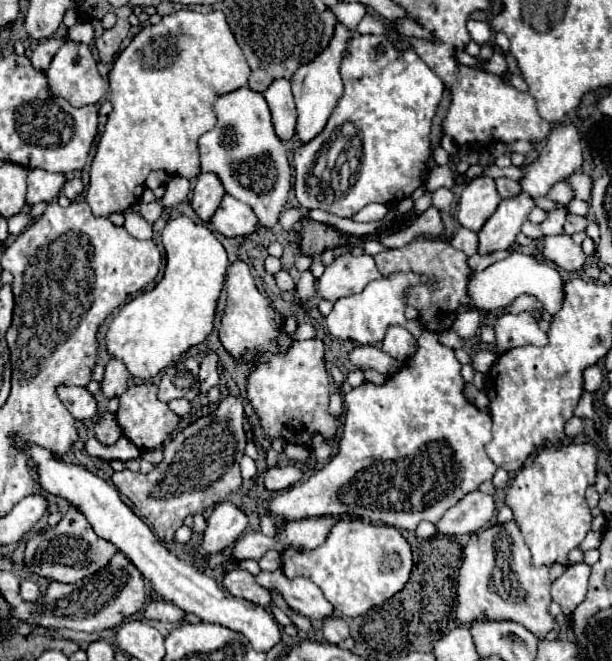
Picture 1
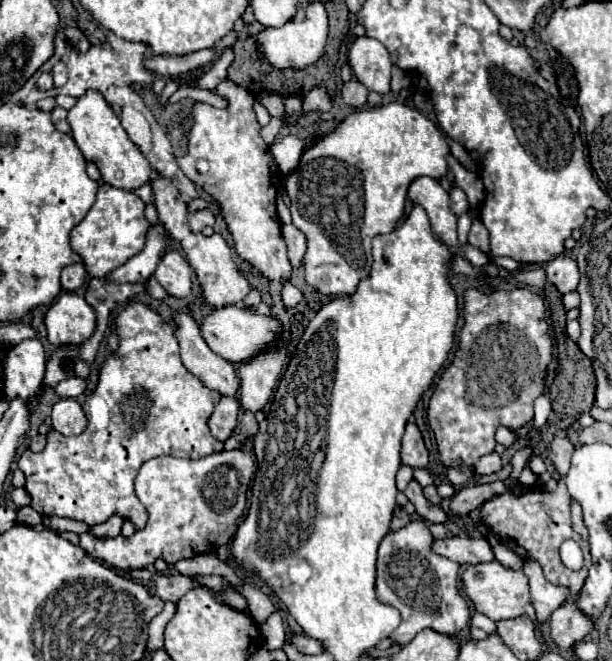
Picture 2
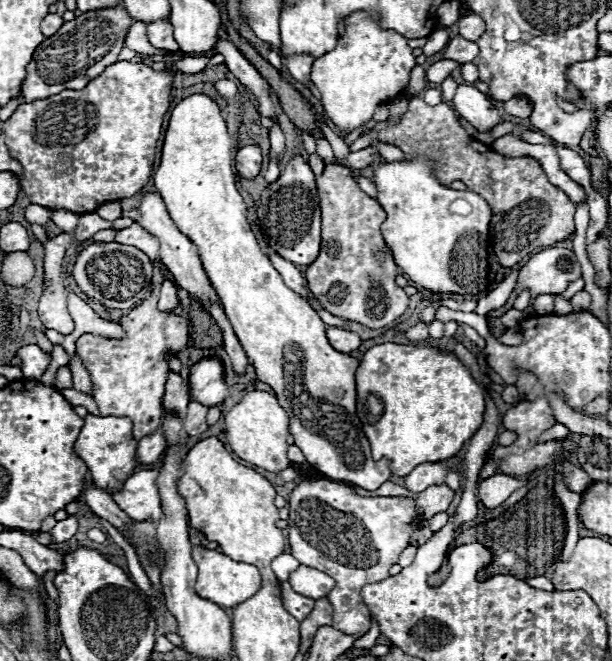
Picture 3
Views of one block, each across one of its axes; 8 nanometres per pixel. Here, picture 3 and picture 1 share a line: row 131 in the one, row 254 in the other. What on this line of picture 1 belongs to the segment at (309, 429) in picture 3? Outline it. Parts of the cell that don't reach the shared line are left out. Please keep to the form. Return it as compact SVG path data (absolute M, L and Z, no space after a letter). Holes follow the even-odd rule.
M178 216L166 224L162 244L166 250L164 278L152 292L126 302L112 318L104 338L108 356L122 360L128 374L140 380L152 380L188 352L188 348L206 340L214 326L216 300L228 268L226 250L220 240L206 226L186 216Z

